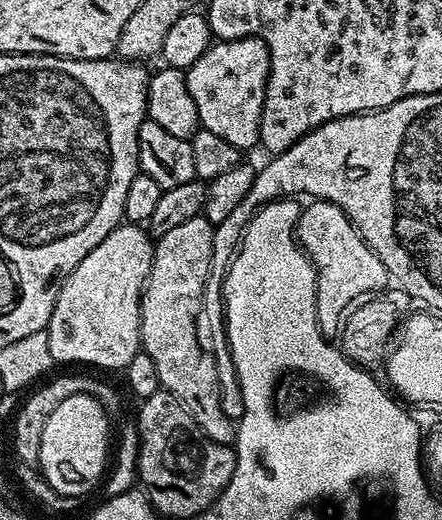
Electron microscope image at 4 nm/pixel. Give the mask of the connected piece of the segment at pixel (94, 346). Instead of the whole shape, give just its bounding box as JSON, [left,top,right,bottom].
[45,222,155,369]

